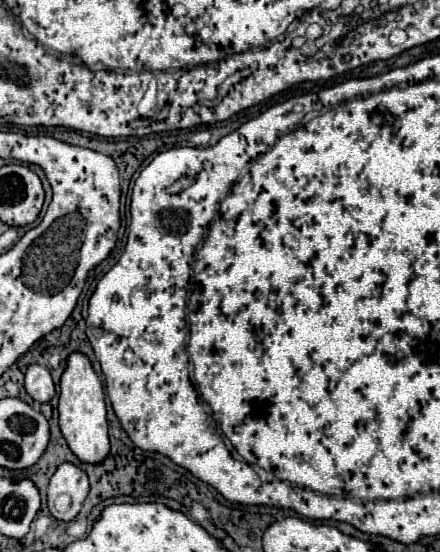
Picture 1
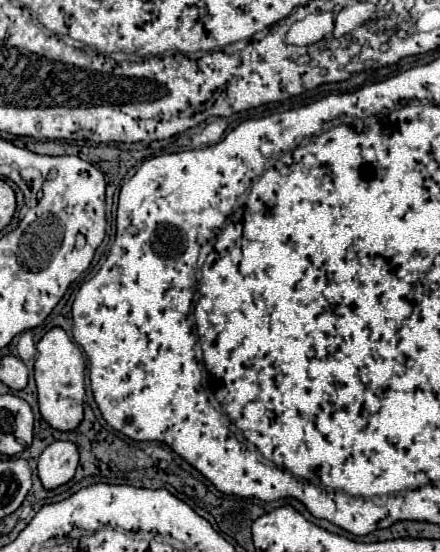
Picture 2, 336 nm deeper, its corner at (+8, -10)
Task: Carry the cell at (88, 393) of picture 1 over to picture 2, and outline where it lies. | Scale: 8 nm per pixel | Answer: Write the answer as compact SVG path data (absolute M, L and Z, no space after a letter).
M60 327L50 329L40 339L36 349L38 349L38 357L34 365L34 377L36 377L36 387L38 387L40 413L50 427L58 431L74 431L84 419L84 391L86 391L84 355L78 349L78 345L72 343L66 331Z

